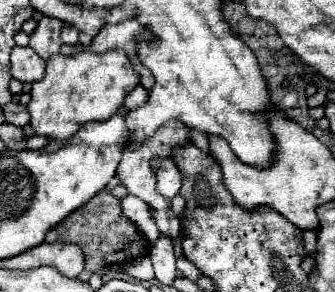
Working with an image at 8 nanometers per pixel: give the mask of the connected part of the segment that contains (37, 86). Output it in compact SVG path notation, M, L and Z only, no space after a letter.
M81 51L75 55L53 55L47 61L45 77L33 83L31 103L27 105L31 115L31 127L35 135L49 141L65 141L77 133L89 121L107 121L111 115L123 109L123 99L139 83L139 73L133 69L125 51L91 53Z

